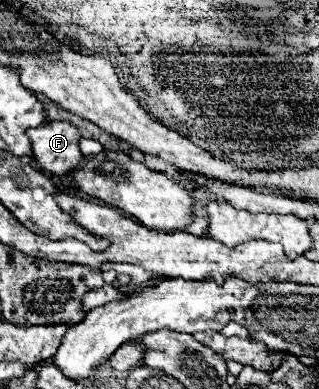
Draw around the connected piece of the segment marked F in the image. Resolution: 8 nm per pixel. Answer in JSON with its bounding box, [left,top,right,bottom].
[25,121,81,175]

